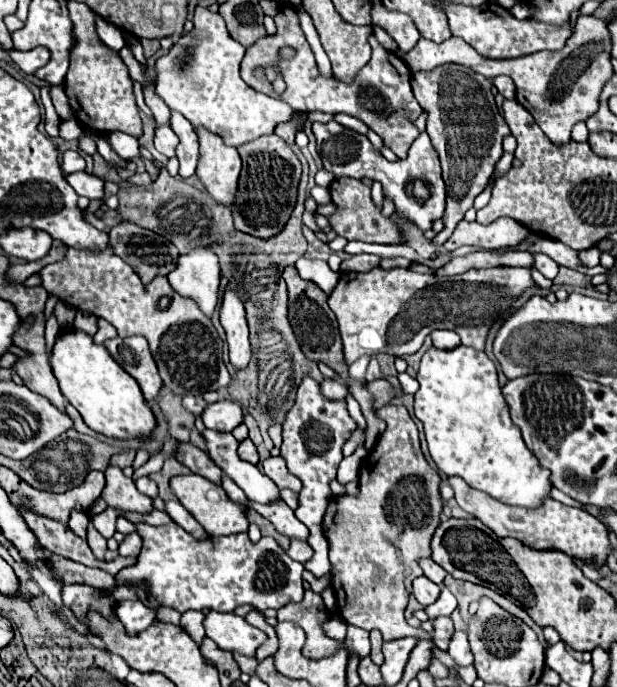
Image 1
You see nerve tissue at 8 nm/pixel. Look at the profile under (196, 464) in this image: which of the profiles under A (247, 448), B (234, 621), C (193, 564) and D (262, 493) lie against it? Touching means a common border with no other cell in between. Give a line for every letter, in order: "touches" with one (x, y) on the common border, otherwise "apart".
A: apart
B: apart
C: apart
D: touches (214, 462)

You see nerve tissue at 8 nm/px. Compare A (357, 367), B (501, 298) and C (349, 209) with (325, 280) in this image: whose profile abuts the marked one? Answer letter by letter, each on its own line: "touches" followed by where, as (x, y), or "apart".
A: apart
B: touches (335, 284)
C: apart

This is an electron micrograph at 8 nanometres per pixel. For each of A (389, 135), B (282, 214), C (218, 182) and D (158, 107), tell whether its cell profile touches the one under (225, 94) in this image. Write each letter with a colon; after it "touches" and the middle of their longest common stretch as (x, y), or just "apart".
A: touches (257, 89)
B: touches (255, 139)
C: touches (217, 135)
D: touches (160, 98)

